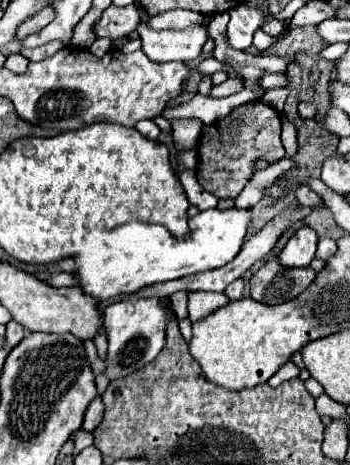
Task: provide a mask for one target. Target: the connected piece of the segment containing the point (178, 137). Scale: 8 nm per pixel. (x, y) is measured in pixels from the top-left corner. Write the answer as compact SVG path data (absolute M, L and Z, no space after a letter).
M174 119L172 131L174 131L174 145L178 145L178 151L190 151L198 145L202 123L198 119Z

